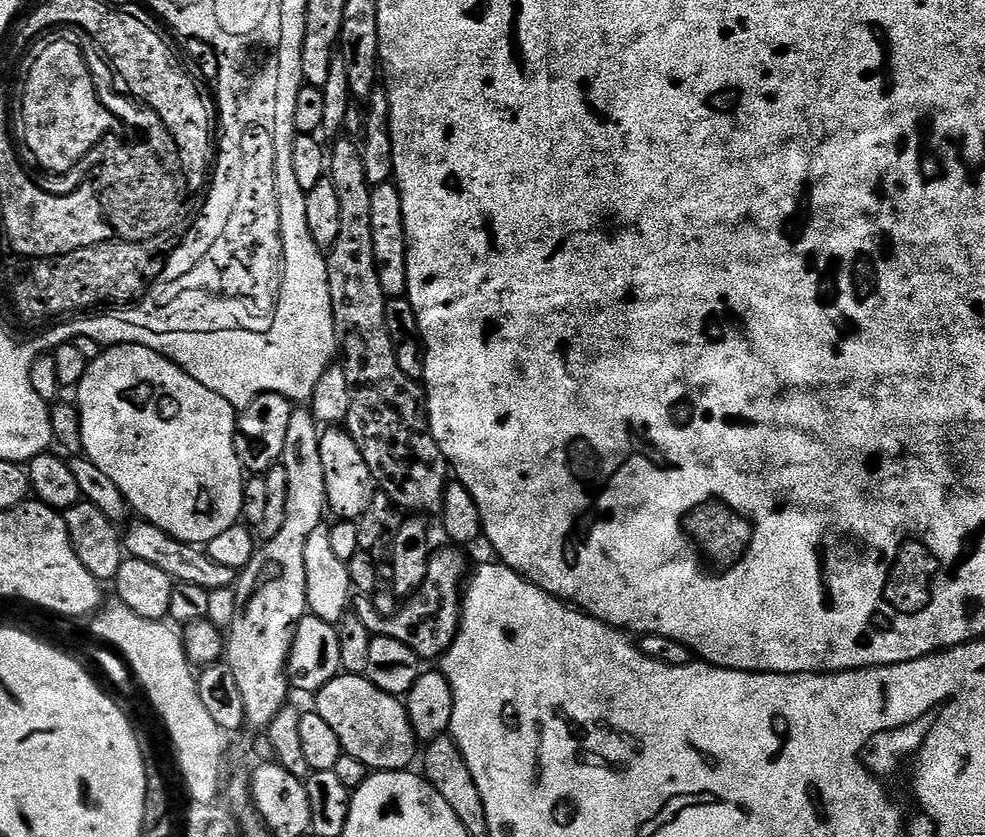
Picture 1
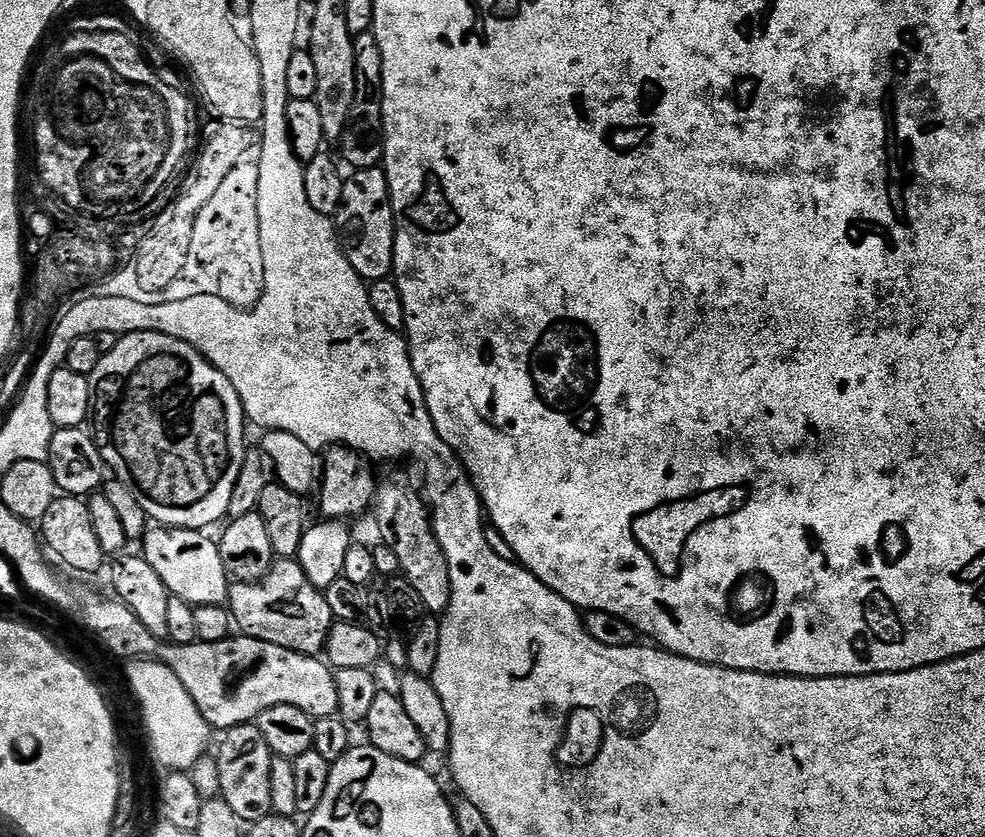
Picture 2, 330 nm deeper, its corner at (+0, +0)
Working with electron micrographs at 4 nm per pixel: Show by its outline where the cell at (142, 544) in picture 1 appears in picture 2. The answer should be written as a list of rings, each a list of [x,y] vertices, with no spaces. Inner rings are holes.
[[[280,558],[272,565],[265,576],[260,580],[241,580],[233,583],[228,590],[228,603],[226,605],[235,627],[243,635],[282,646],[286,650],[294,650],[303,656],[319,657],[328,647],[328,637],[332,634],[332,611],[326,602],[323,591],[306,578],[306,570],[302,570],[300,561],[295,558]]]

